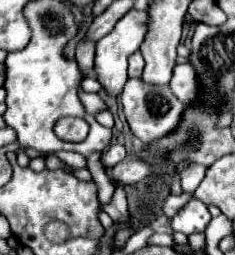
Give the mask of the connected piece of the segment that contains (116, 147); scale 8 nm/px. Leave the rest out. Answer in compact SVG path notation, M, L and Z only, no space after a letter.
M115 142L115 144L111 144L103 154L101 154L101 164L105 166L105 168L109 168L109 166L115 166L115 164L119 164L123 158L125 158L125 146L123 144L119 144L119 142Z

